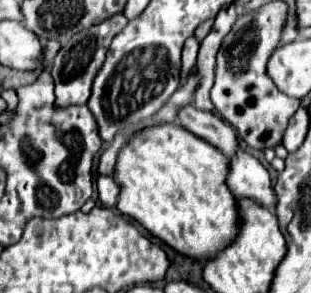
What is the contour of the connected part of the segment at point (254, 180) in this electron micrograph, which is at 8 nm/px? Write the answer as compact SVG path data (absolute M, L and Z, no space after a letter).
M238 151L238 155L230 159L228 185L236 197L246 197L270 211L276 209L278 199L270 183L270 173L250 153Z

